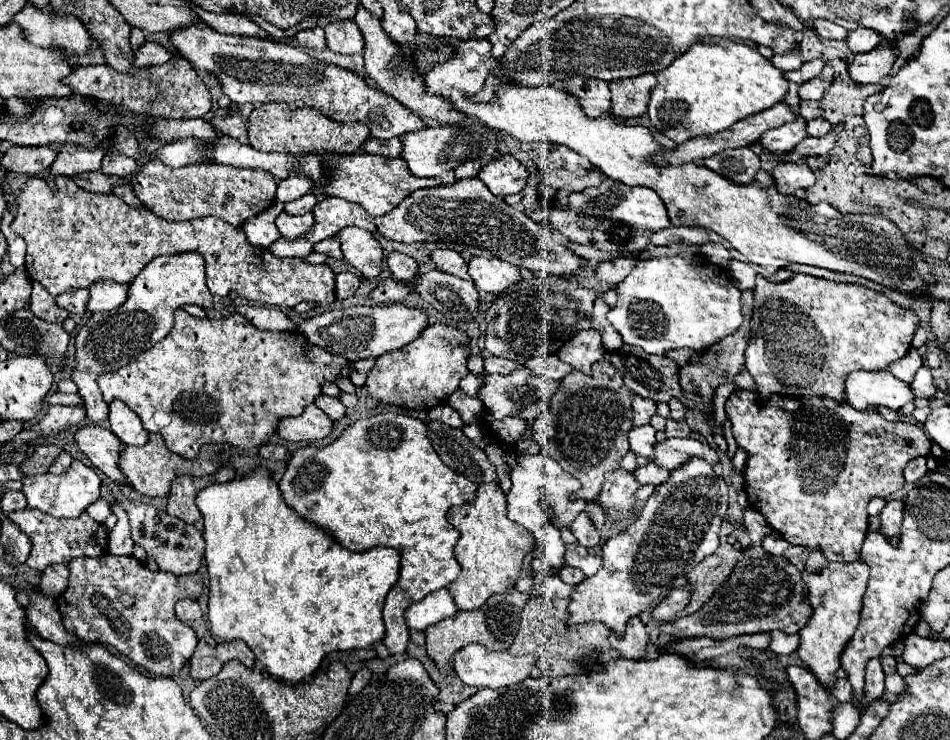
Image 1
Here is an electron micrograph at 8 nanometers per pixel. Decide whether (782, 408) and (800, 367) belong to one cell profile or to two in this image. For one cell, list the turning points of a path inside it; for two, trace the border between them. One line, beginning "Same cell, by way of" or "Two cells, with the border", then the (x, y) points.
Two cells, with the border (762, 400), (770, 400), (772, 396), (793, 399), (821, 396), (834, 399), (837, 403), (846, 402)

